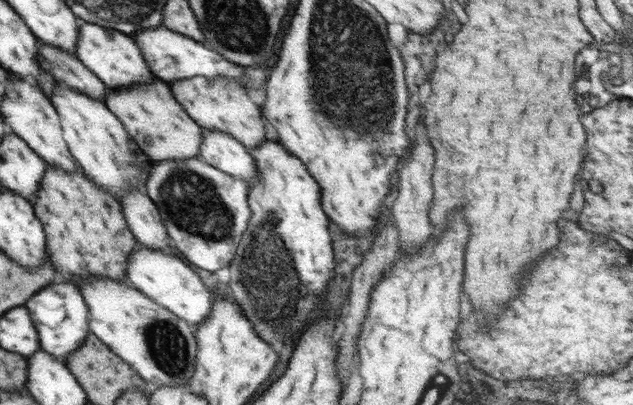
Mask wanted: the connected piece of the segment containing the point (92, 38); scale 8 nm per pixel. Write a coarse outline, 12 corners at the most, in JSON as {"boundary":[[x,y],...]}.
{"boundary":[[79,20],[80,58],[110,89],[158,80],[134,37]]}

